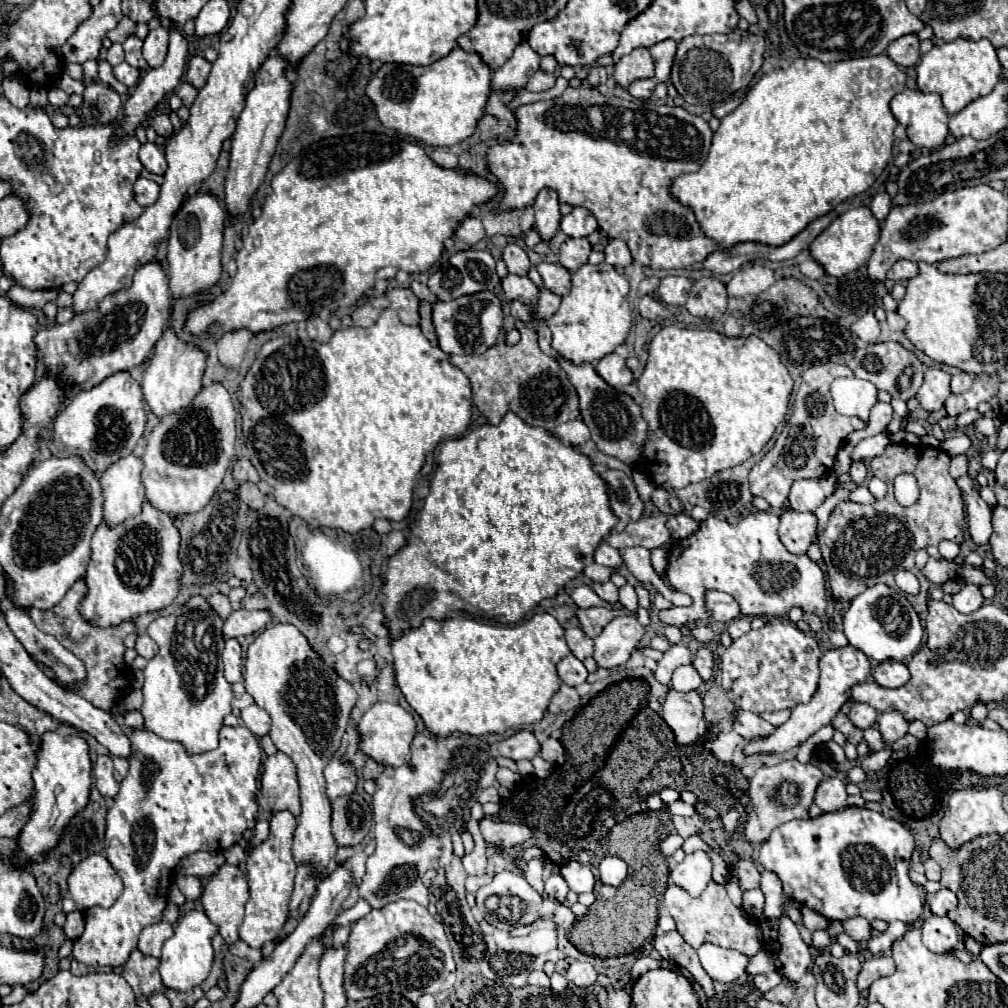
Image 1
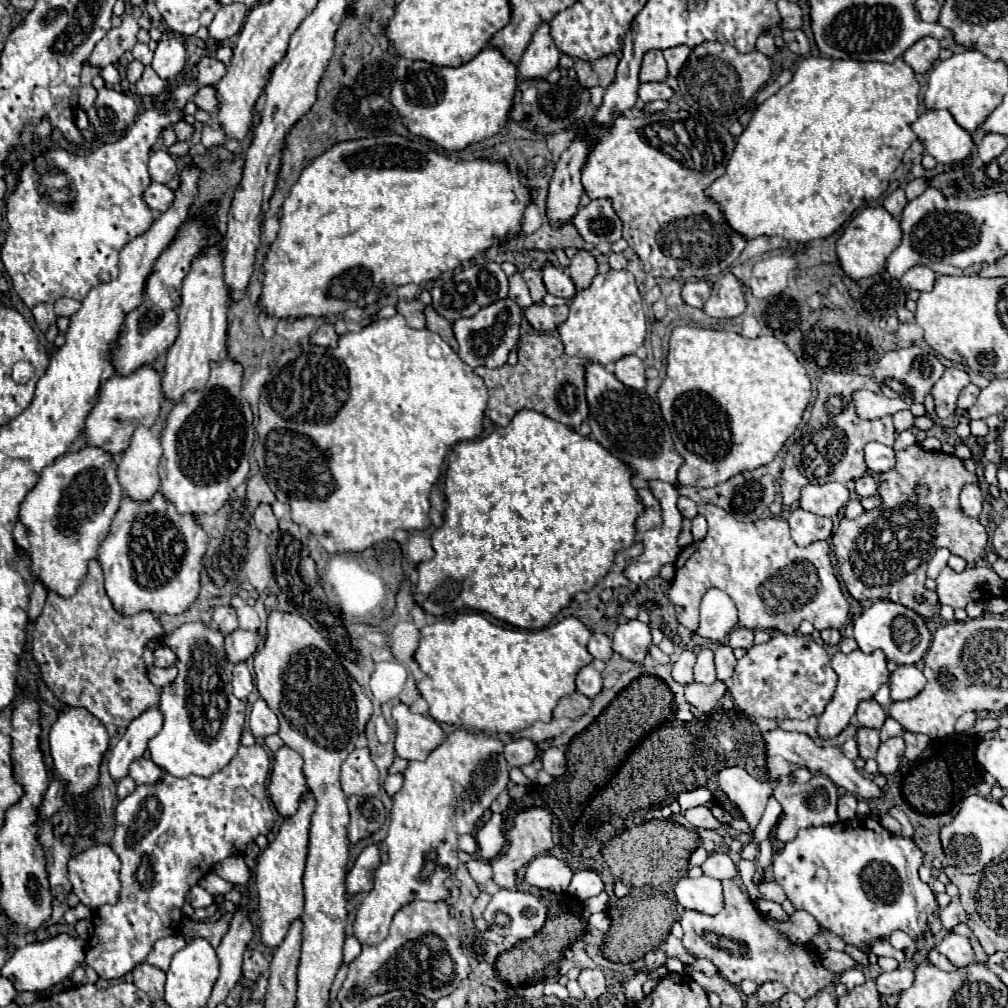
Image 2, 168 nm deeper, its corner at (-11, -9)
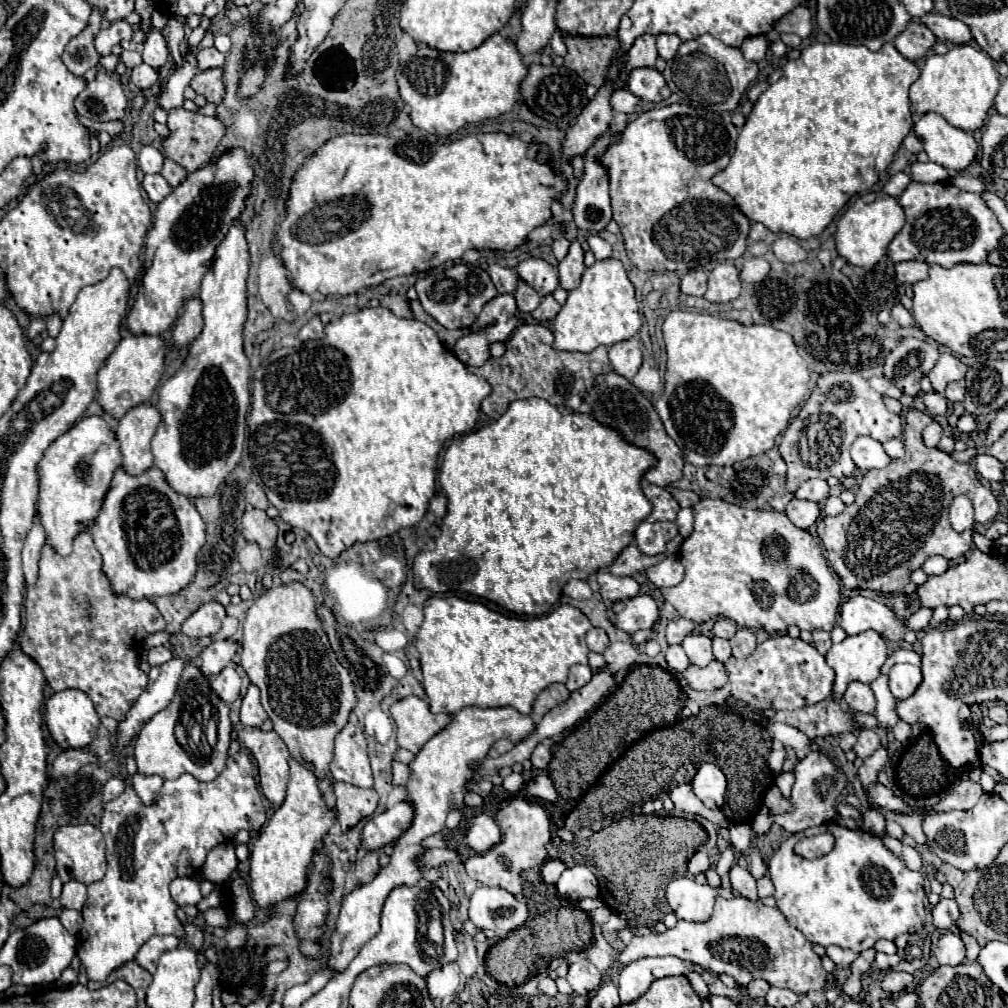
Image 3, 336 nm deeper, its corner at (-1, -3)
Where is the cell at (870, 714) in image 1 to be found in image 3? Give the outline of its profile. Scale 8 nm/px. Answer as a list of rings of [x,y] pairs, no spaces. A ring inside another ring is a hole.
[[[851,681],[845,691],[845,701],[853,711],[863,711],[863,713],[873,713],[875,711],[875,697],[873,691],[867,683]]]

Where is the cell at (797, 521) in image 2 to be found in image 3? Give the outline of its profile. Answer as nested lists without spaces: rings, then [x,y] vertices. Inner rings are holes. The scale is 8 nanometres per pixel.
[[[791,499],[787,503],[787,509],[785,509],[787,517],[801,529],[809,529],[811,525],[815,525],[815,521],[819,519],[821,515],[821,509],[817,503],[813,501],[801,501],[801,499]]]

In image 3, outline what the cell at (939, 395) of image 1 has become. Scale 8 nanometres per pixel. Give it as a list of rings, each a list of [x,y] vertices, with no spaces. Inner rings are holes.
[[[941,353],[937,365],[931,369],[931,373],[927,375],[931,379],[931,385],[937,393],[943,393],[945,387],[951,383],[951,381],[957,381],[957,379],[963,379],[965,377],[965,371],[967,371],[967,365],[963,361],[959,361],[955,355],[951,353]]]

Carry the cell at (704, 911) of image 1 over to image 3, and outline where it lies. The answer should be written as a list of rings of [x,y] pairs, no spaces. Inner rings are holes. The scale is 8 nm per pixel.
[[[717,897],[713,915],[707,923],[677,921],[677,925],[665,933],[653,931],[645,937],[635,935],[631,943],[617,955],[615,967],[621,969],[641,957],[665,955],[701,965],[713,973],[727,973],[743,987],[753,979],[765,979],[771,987],[783,987],[799,995],[823,991],[827,985],[827,971],[821,967],[821,959],[815,955],[813,945],[805,941],[805,935],[795,931],[787,919],[783,919],[779,909],[765,907],[761,901],[743,897]]]

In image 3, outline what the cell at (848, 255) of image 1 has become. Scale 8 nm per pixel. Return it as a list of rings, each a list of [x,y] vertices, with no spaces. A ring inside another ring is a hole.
[[[881,191],[863,193],[857,197],[853,205],[849,205],[849,209],[841,215],[837,223],[837,233],[835,233],[837,251],[841,257],[847,259],[847,263],[871,269],[885,257],[887,245],[901,231],[903,225],[905,225],[905,213],[895,197]]]

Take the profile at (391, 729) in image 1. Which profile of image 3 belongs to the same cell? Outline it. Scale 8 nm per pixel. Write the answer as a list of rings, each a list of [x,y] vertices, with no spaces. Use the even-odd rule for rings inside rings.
[[[405,697],[391,707],[391,717],[397,723],[397,743],[411,753],[419,753],[423,745],[445,729],[451,721],[449,713],[431,713],[421,697]]]

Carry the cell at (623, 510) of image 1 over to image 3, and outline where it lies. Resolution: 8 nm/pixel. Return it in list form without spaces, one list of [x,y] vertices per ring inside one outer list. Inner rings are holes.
[[[643,481],[643,493],[653,503],[653,511],[647,517],[647,521],[653,523],[653,521],[675,521],[677,519],[679,503],[675,501],[675,497],[667,489]]]

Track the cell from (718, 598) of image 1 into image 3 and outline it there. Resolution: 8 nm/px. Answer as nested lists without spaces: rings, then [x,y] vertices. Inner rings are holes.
[[[675,619],[675,621],[671,621],[671,623],[667,625],[667,643],[669,643],[669,645],[681,643],[685,635],[693,633],[693,629],[695,629],[695,623],[691,623],[691,621],[687,621],[687,619]]]

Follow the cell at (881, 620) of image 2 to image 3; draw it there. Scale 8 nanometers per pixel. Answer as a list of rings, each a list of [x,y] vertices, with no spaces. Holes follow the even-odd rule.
[[[861,595],[851,597],[843,603],[839,625],[847,635],[875,629],[887,641],[907,641],[911,645],[917,641],[917,635],[913,631],[907,631],[905,623],[899,621],[889,607]]]

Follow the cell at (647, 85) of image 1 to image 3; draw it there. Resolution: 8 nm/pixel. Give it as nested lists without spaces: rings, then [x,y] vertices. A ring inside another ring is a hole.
[[[655,67],[633,69],[629,73],[627,85],[629,85],[633,95],[637,95],[643,101],[651,101],[651,103],[661,103],[671,95],[663,75]]]

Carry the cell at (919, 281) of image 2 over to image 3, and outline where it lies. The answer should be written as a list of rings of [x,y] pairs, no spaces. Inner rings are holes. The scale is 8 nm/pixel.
[[[903,261],[903,263],[897,263],[895,265],[895,271],[897,271],[897,279],[901,283],[913,285],[917,281],[927,279],[929,265],[925,261]]]

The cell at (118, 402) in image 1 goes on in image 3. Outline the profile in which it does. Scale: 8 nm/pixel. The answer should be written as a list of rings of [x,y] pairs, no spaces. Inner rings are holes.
[[[127,335],[99,369],[99,403],[121,419],[131,407],[149,401],[165,367],[165,341],[159,335]]]

